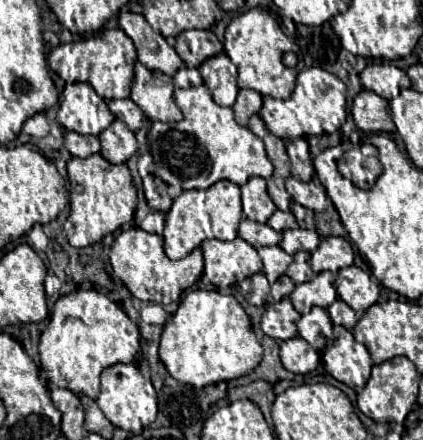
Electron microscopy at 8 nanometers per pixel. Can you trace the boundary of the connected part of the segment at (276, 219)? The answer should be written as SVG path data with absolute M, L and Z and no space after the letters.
M277 210L277 212L267 220L267 224L269 224L271 228L275 228L277 232L283 232L283 230L287 230L287 228L299 228L295 216L293 216L291 212L281 212L281 210Z

